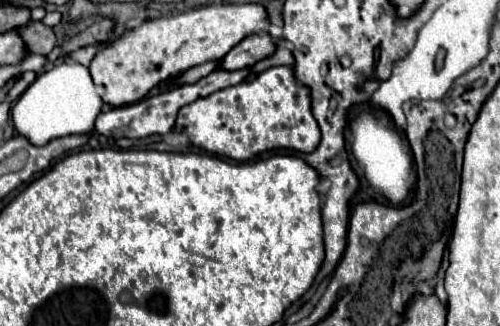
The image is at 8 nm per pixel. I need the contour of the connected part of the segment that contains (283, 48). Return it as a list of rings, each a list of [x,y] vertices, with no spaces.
[[[275,38],[275,46],[277,48],[271,56],[267,56],[267,58],[263,58],[263,60],[259,60],[251,66],[251,74],[259,74],[259,72],[263,72],[271,66],[279,66],[279,64],[287,64],[287,66],[293,64],[293,54],[291,54],[293,46],[287,40],[281,40],[281,38]]]

